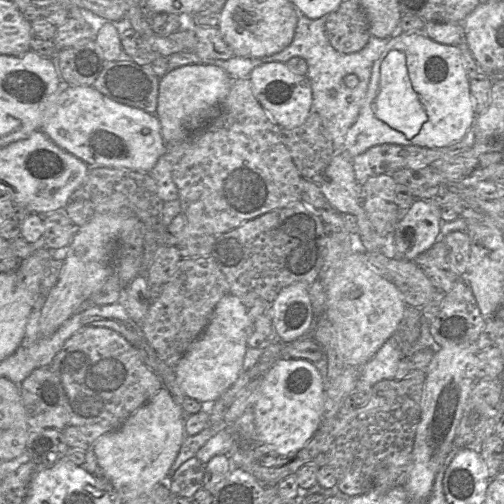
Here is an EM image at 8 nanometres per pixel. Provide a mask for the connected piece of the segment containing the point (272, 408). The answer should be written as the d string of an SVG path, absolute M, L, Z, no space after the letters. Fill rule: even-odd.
M280 358L263 376L260 396L253 405L257 440L281 457L295 454L319 430L324 401L323 380L314 363L306 359Z

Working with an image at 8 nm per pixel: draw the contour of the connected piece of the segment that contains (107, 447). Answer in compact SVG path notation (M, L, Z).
M161 388L147 403L132 413L118 429L102 435L91 445L99 466L105 471L121 499L135 498L138 493L149 491L155 484L167 481L186 436L185 417L186 414L170 392Z

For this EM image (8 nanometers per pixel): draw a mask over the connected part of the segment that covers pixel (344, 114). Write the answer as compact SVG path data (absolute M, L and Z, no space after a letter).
M298 12L298 20L292 42L282 51L263 58L233 56L227 60L203 60L193 51L183 51L168 56L168 71L189 64L211 64L223 69L232 79L248 78L256 67L268 62L286 63L292 57L301 57L306 61L307 74L312 90L312 110L317 112L331 136L333 147L341 148L349 128L356 121L364 101L373 63L384 51L388 38L372 37L363 49L356 53L342 54L334 50L325 31L326 17L310 19Z

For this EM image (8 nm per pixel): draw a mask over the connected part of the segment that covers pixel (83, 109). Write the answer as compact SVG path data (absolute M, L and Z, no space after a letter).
M61 84L45 111L40 130L89 167L149 172L166 153L166 143L155 114L116 102L92 86Z

